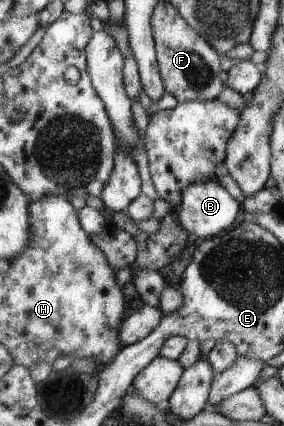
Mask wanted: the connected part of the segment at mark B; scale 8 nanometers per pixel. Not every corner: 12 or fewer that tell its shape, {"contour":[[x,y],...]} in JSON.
{"contour":[[214,177],[187,185],[174,215],[206,239],[232,228],[241,205]]}

